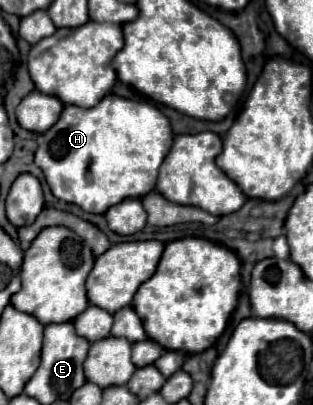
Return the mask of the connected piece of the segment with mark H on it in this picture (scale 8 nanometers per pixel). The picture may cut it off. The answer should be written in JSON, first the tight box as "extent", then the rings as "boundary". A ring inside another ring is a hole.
{"extent":[35,94,173,214],"boundary":[[[109,94],[89,110],[65,106],[61,118],[45,134],[41,134],[37,142],[39,148],[35,152],[35,164],[43,170],[53,196],[69,204],[77,204],[85,212],[105,214],[117,202],[125,198],[143,198],[155,188],[157,170],[173,144],[173,132],[169,120],[155,104]]]}

